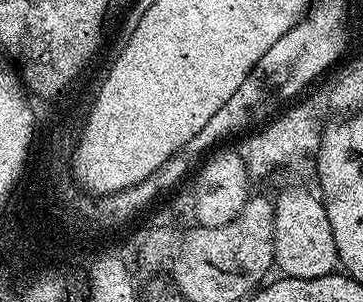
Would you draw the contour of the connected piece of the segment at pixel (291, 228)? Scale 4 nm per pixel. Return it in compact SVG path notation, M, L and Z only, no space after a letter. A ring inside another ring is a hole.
M289 187L273 202L273 259L279 273L291 278L313 279L334 272L340 261L324 202L303 187Z

